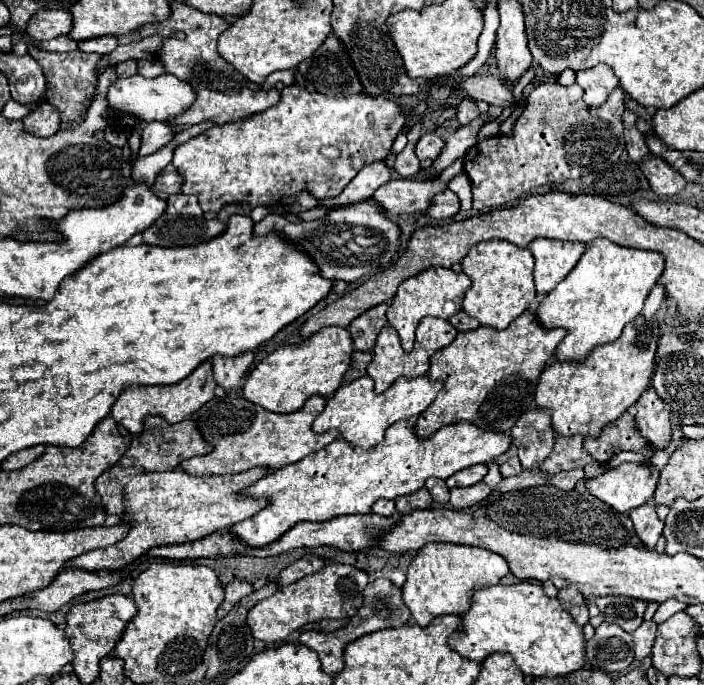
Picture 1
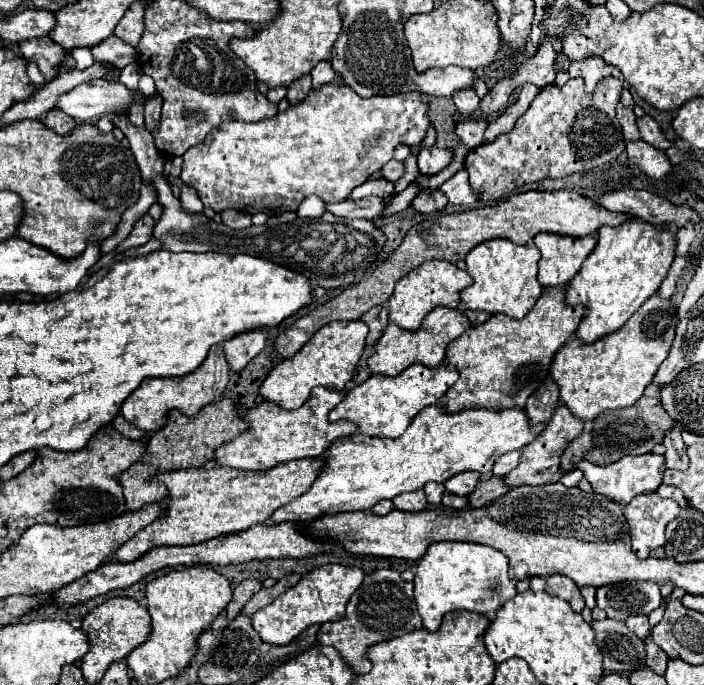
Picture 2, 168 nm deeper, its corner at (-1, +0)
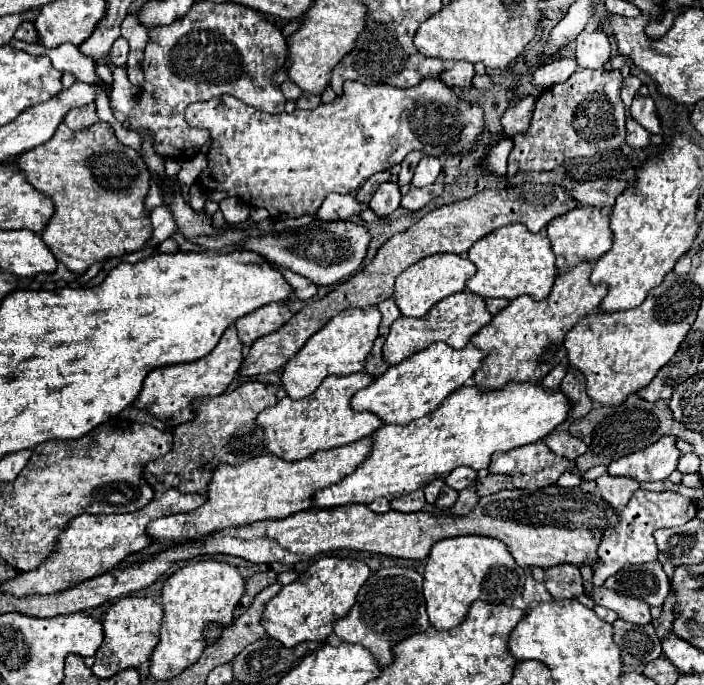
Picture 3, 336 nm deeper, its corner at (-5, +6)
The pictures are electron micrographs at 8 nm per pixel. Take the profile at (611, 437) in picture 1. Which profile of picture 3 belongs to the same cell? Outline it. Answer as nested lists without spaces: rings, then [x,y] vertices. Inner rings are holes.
[[[555,430],[545,438],[545,444],[549,446],[551,452],[567,458],[567,460],[575,460],[577,456],[581,456],[587,446],[581,442],[581,438],[571,436],[567,430]]]

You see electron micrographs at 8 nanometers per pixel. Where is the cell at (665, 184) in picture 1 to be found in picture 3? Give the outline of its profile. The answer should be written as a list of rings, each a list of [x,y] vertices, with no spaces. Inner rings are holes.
[[[633,118],[627,120],[627,144],[631,148],[647,148],[651,144],[649,136],[651,134],[639,122],[635,122]]]

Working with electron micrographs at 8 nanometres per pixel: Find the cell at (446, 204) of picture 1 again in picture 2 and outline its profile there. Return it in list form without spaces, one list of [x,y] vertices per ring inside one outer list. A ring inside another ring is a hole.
[[[421,190],[411,202],[411,208],[415,208],[421,214],[441,212],[445,206],[447,206],[447,198],[441,190]]]

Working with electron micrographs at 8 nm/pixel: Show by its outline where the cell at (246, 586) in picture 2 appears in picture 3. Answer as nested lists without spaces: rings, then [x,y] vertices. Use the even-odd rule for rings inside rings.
[[[273,570],[261,572],[261,574],[253,574],[253,576],[247,580],[247,584],[245,584],[245,594],[243,594],[243,598],[241,598],[241,604],[235,608],[235,618],[241,616],[241,614],[249,608],[249,604],[253,602],[253,598],[255,598],[263,588],[267,588],[269,584],[275,584],[275,582],[277,582],[277,574],[275,574]]]

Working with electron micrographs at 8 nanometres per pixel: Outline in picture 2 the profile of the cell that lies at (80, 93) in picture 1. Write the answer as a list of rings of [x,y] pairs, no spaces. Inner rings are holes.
[[[49,36],[23,40],[19,42],[19,50],[27,62],[35,62],[45,76],[45,80],[53,80],[57,76],[57,66],[65,60],[67,52],[59,48],[59,44],[51,42]]]

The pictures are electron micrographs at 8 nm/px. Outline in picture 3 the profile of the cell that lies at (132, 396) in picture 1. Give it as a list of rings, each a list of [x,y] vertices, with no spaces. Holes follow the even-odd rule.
[[[229,326],[227,334],[223,334],[223,338],[219,340],[219,346],[215,346],[215,350],[211,354],[207,354],[207,358],[189,362],[189,364],[173,364],[173,366],[163,366],[163,368],[151,370],[143,382],[143,388],[135,400],[135,406],[139,410],[153,414],[161,422],[171,420],[171,426],[191,420],[193,418],[193,414],[189,410],[191,400],[219,396],[229,388],[231,380],[235,378],[235,374],[243,362],[241,350],[243,350],[243,346],[237,338],[237,330],[235,330],[235,326]],[[181,408],[183,408],[183,412],[181,412]]]

